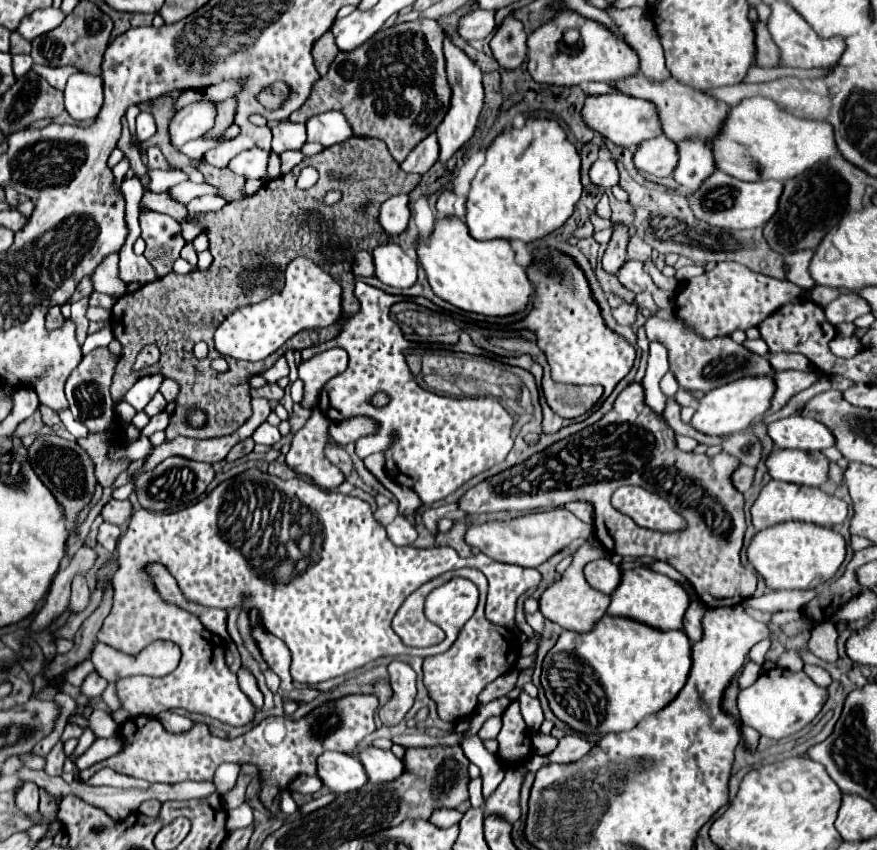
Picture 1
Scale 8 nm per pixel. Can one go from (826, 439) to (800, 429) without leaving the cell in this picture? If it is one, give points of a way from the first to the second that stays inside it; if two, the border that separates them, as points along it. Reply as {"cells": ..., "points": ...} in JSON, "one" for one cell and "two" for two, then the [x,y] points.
{"cells":"one","points":[[813,429]]}

